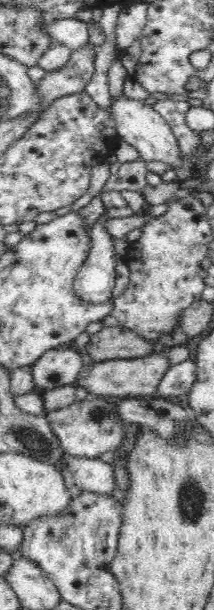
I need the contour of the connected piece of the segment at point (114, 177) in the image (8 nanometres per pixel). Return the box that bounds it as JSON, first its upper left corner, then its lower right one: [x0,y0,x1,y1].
[101,158,148,194]

